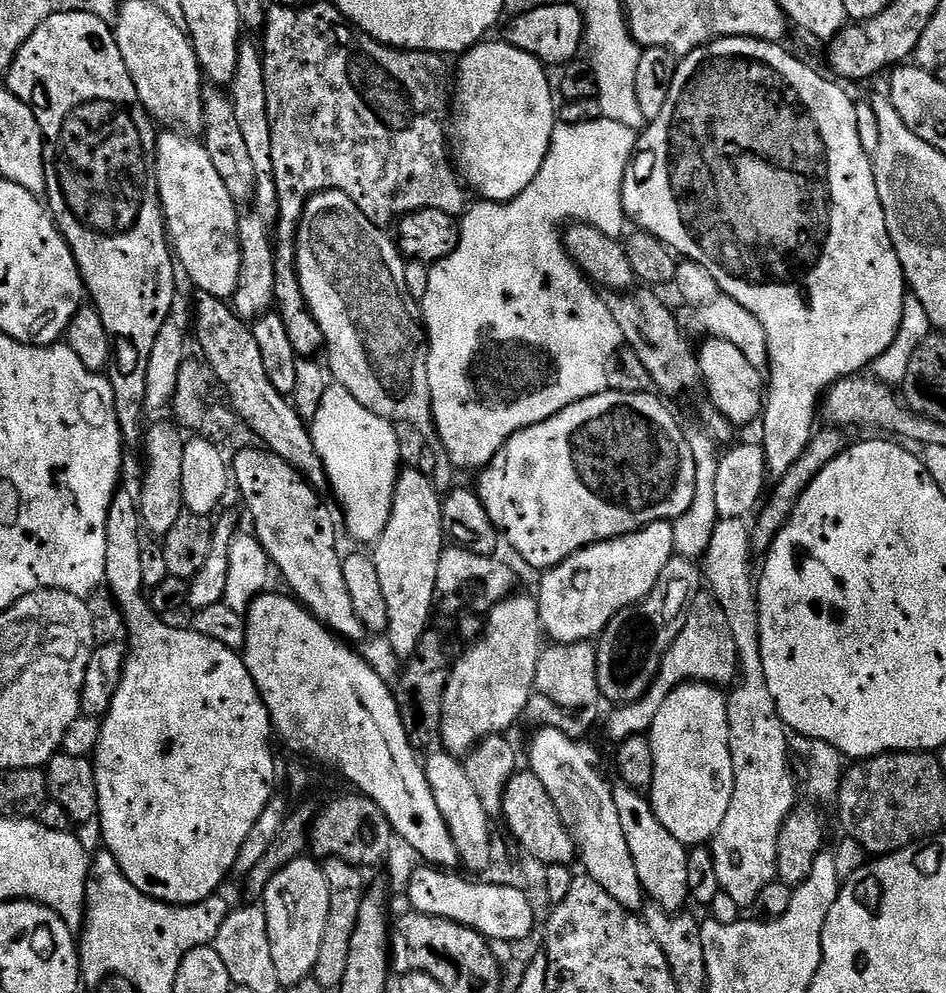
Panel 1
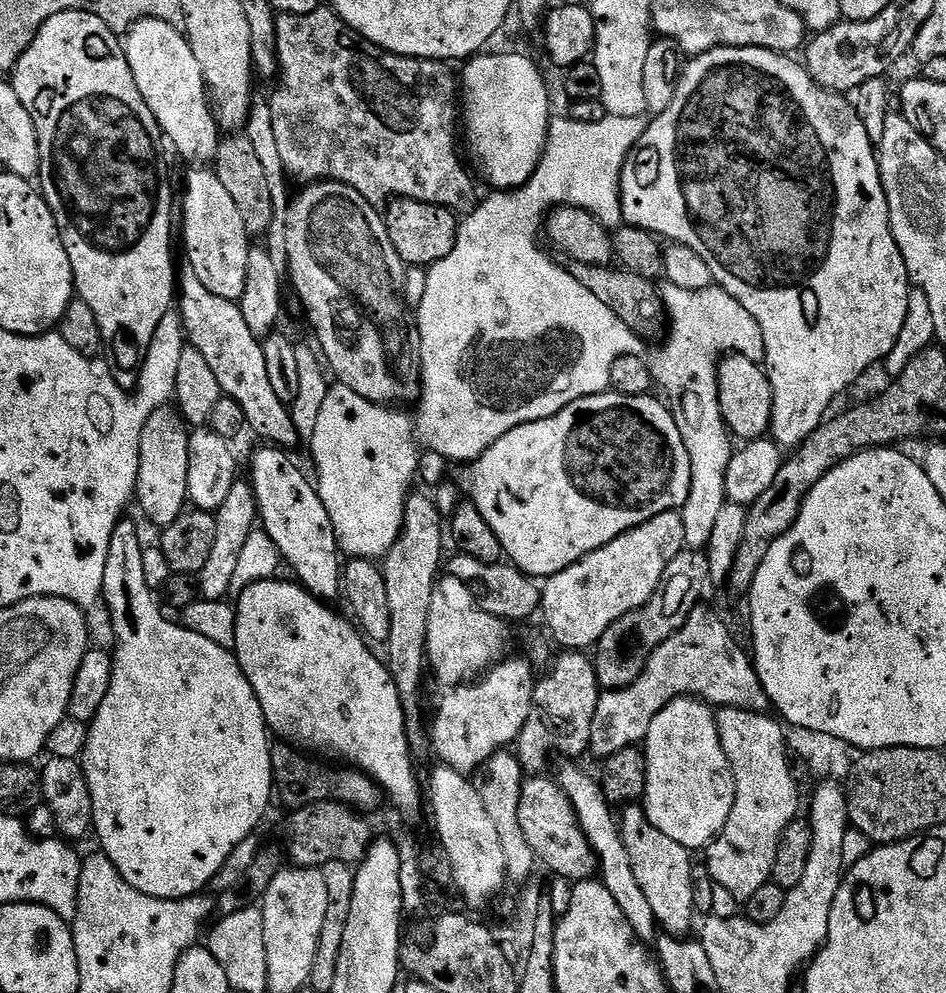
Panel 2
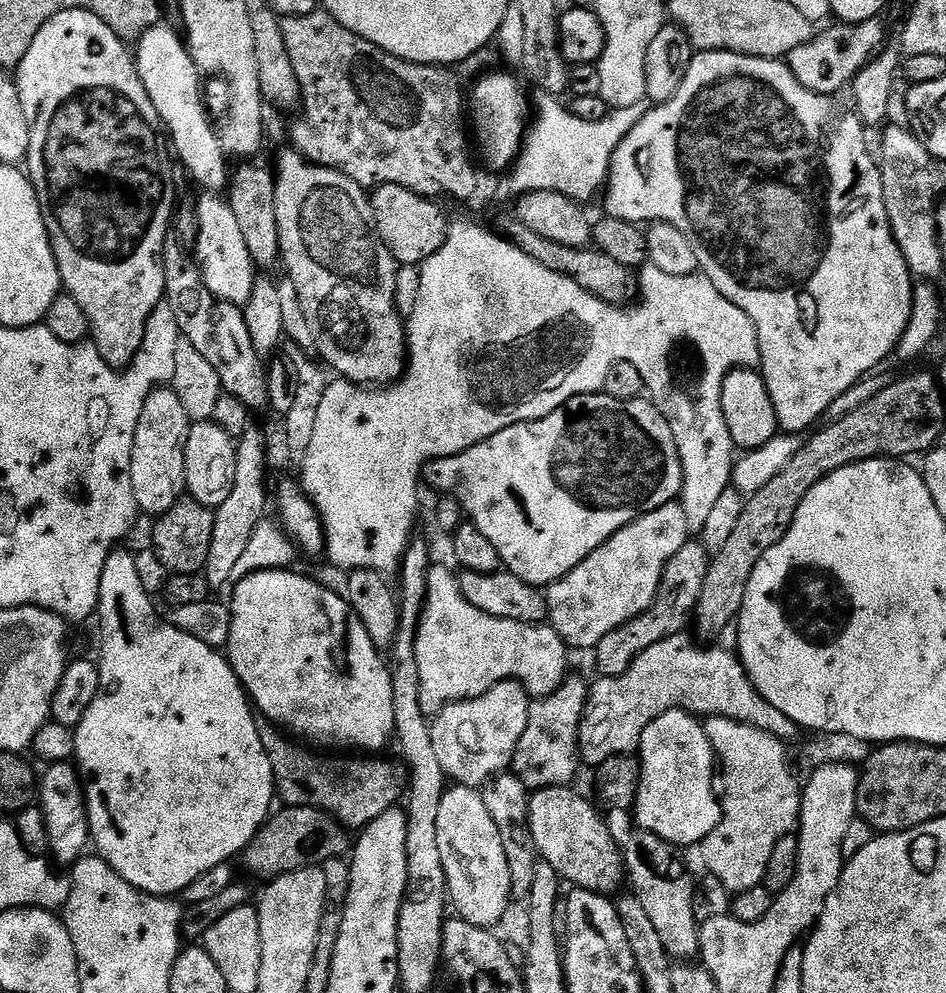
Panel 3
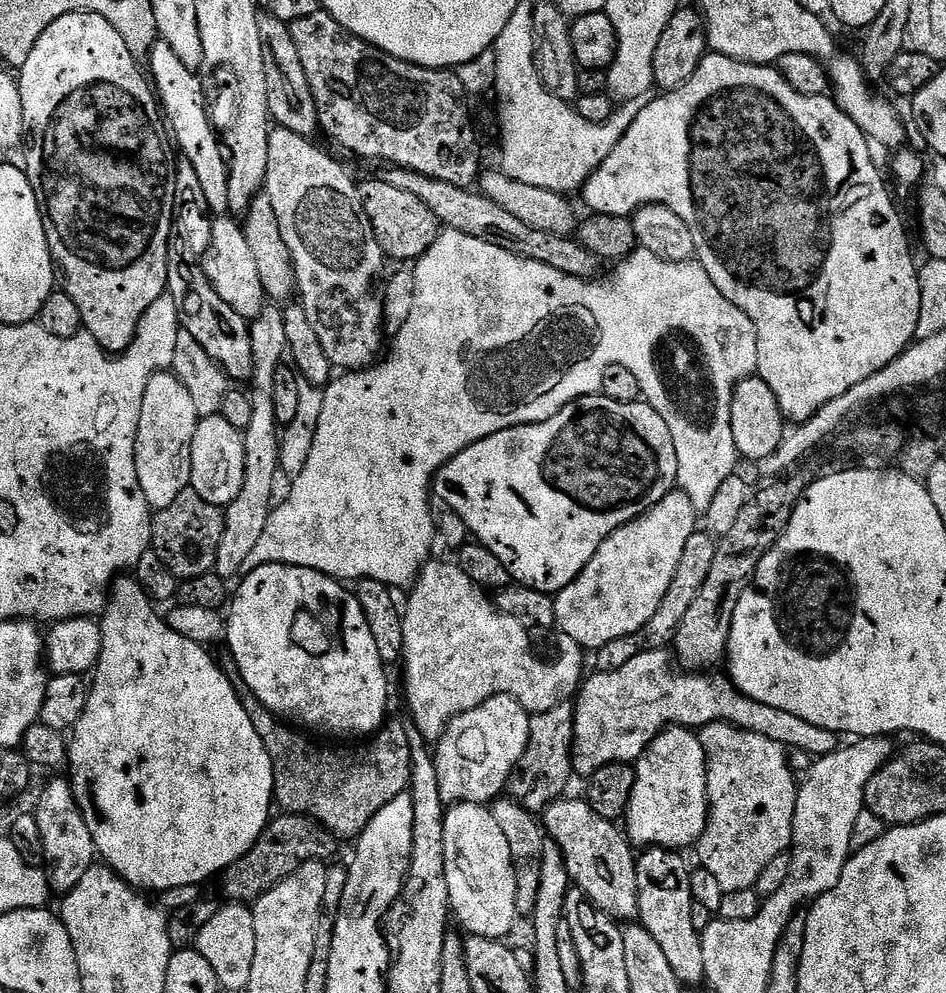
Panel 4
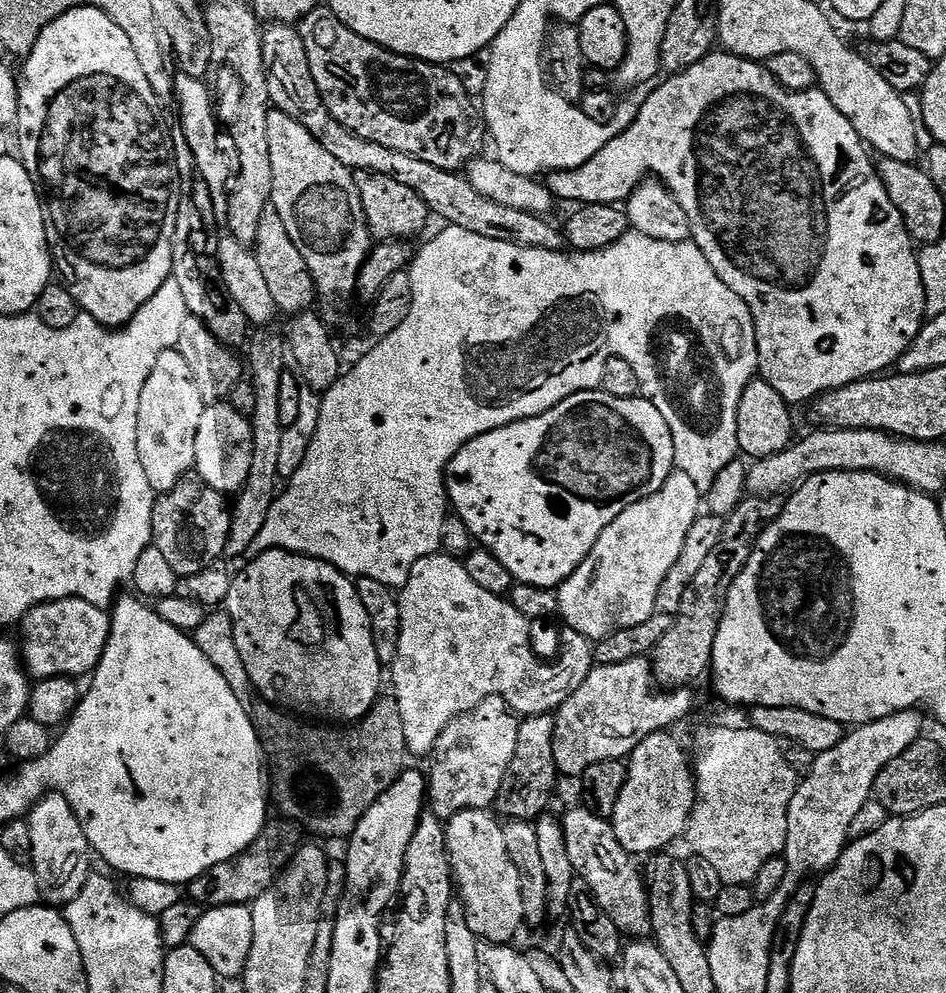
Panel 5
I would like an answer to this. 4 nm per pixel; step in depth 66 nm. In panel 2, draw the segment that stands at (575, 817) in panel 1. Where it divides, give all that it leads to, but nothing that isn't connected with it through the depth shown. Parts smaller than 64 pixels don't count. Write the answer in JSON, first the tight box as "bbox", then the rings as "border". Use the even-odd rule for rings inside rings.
{"bbox":[556,762,658,944],"border":[[[564,762],[556,774],[556,781],[574,806],[576,817],[579,818],[580,829],[586,834],[587,840],[596,854],[601,881],[613,895],[614,902],[621,907],[622,914],[625,915],[630,928],[634,930],[635,936],[645,944],[655,943],[658,925],[654,918],[654,912],[638,884],[633,866],[630,865],[630,856],[621,840],[619,823],[615,818],[612,806],[605,798],[599,781],[593,775],[591,777],[572,764],[575,763]]]}

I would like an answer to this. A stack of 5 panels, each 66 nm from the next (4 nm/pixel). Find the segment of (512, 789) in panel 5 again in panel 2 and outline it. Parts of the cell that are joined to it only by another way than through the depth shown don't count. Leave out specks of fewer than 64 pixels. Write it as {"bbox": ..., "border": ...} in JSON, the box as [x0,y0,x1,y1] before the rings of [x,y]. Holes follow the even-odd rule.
{"bbox":[514,650,602,774],"border":[[[564,650],[559,653],[561,656],[551,661],[547,669],[548,677],[545,680],[537,679],[532,690],[532,709],[528,715],[526,726],[516,739],[514,751],[524,767],[525,773],[540,774],[545,771],[548,759],[555,752],[561,752],[564,758],[576,758],[572,756],[585,755],[589,751],[591,742],[591,723],[594,722],[595,711],[598,709],[598,702],[602,689],[596,677],[596,666],[591,659],[588,660],[583,651]]]}

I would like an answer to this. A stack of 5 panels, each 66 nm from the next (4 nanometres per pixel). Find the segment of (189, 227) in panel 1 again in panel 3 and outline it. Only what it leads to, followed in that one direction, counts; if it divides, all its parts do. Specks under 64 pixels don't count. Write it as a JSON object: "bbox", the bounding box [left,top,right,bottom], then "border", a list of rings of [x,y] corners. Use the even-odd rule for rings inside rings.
{"bbox":[195,194,258,306],"border":[[[204,194],[201,198],[200,204],[195,205],[196,210],[196,262],[200,265],[200,273],[204,279],[204,284],[210,290],[210,294],[214,294],[219,300],[226,301],[227,304],[235,304],[242,306],[250,298],[250,292],[254,290],[254,282],[258,279],[258,269],[255,264],[252,263],[250,258],[250,250],[246,250],[246,238],[242,238],[242,229],[238,227],[238,218],[234,218],[234,210],[228,205],[227,199],[220,194]]]}

